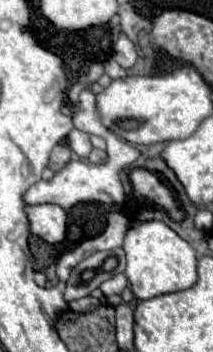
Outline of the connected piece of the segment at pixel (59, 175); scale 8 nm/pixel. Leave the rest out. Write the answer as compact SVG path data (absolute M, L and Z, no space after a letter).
M109 135L107 137L107 153L109 153L109 159L107 163L101 163L101 165L95 165L95 163L85 163L81 159L75 159L75 161L69 161L61 171L57 171L53 175L53 179L49 181L37 181L33 183L25 193L23 193L23 201L27 205L41 205L41 203L55 203L55 205L61 205L63 209L69 209L73 207L75 203L83 203L83 201L97 201L97 203L107 203L107 205L113 205L113 203L123 203L125 201L125 193L123 193L123 185L119 181L119 171L127 165L131 165L139 151L135 147L131 147L127 141L123 141L121 137L117 135Z

